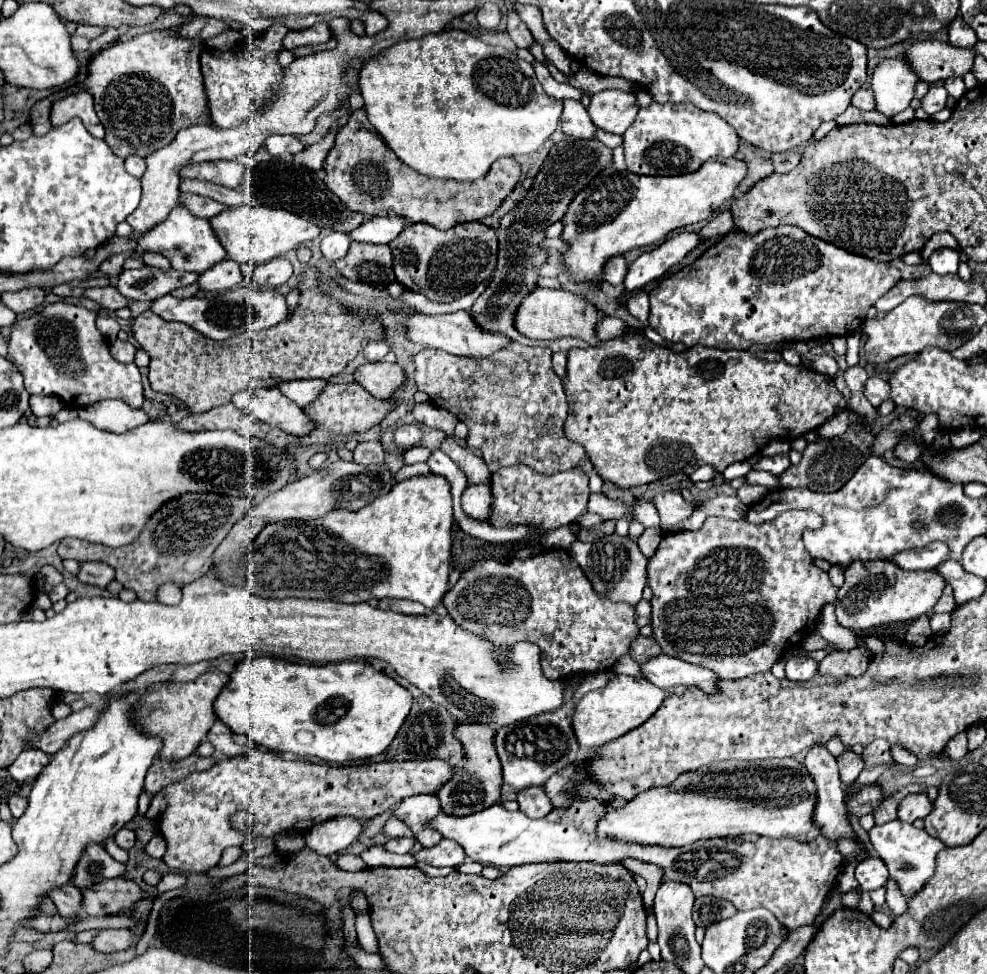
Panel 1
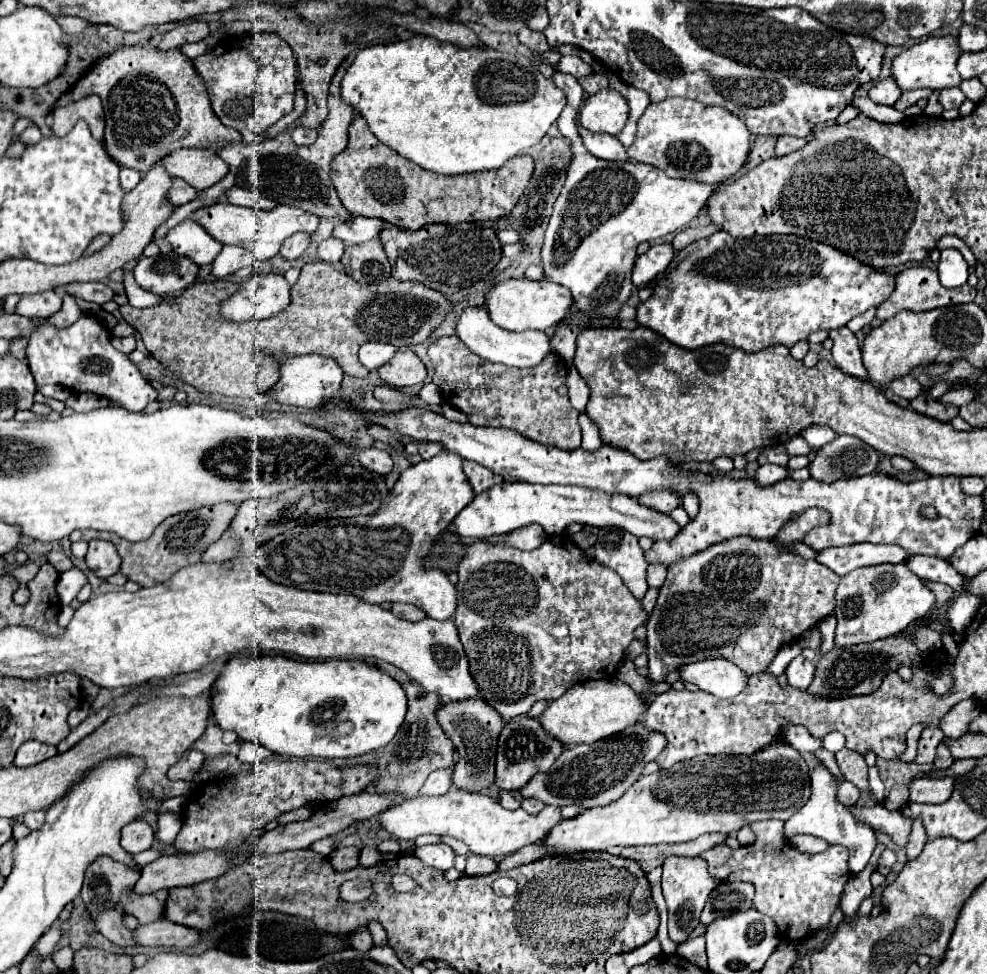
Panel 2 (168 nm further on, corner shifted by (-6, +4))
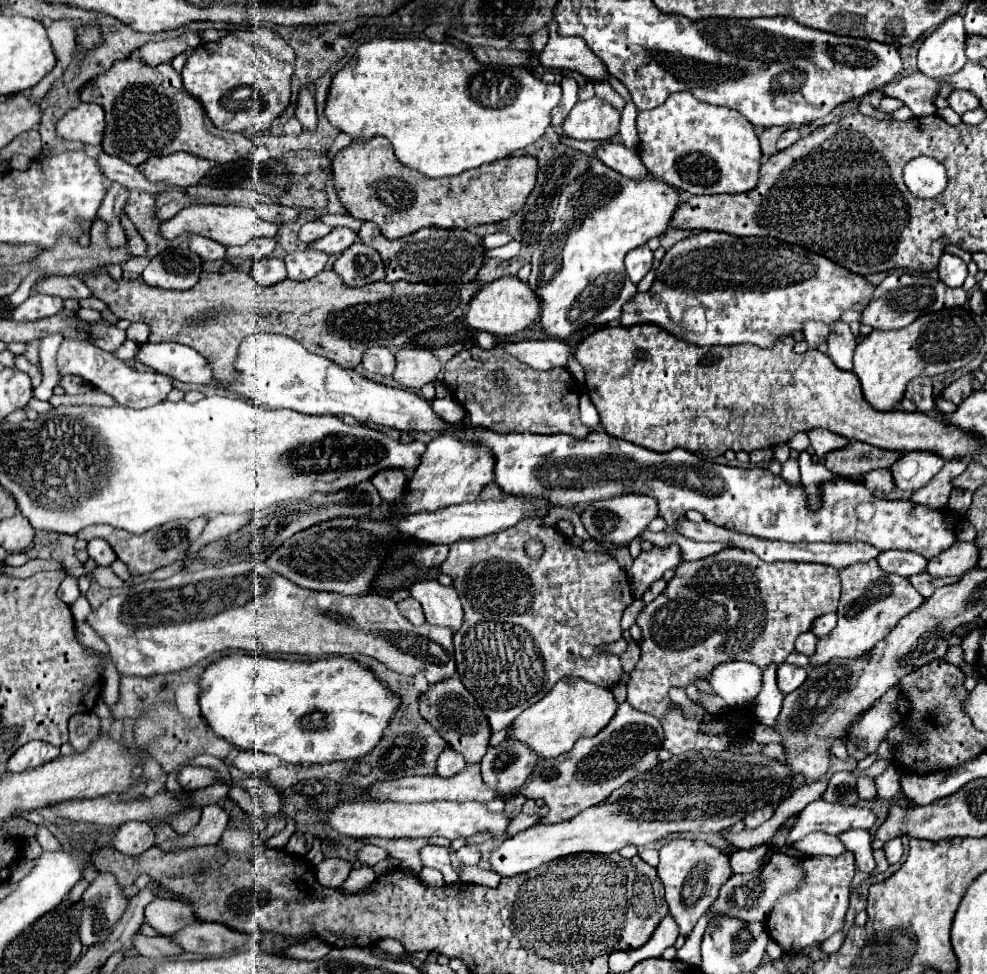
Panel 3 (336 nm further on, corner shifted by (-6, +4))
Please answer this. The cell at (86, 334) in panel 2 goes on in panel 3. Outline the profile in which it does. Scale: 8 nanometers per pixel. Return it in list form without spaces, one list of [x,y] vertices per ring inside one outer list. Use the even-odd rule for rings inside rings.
[[[66,338],[56,354],[56,368],[60,376],[80,376],[84,378],[90,386],[100,388],[102,392],[110,394],[116,404],[126,406],[126,408],[148,408],[166,398],[166,394],[172,390],[172,380],[170,376],[164,374],[154,374],[154,372],[144,372],[144,370],[132,370],[126,366],[126,362],[118,360],[112,352],[106,352],[102,348],[96,348],[92,342],[82,340],[82,338]]]

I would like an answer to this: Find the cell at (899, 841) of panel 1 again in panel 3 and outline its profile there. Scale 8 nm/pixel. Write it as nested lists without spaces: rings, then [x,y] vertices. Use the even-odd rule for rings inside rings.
[[[816,800],[800,812],[798,822],[788,836],[788,844],[804,838],[810,832],[840,834],[844,830],[854,830],[854,828],[870,830],[874,824],[876,824],[876,814],[868,808]]]

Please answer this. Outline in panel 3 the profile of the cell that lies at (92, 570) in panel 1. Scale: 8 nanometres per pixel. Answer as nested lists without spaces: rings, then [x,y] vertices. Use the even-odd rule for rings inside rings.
[[[94,538],[88,542],[88,554],[96,562],[96,566],[102,566],[102,568],[108,568],[116,560],[116,554],[112,552],[110,544],[100,538]]]

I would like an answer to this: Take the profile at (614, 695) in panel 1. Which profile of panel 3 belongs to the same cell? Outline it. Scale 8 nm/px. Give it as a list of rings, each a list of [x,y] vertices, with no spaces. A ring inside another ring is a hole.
[[[560,680],[542,700],[526,708],[510,730],[510,736],[524,740],[538,756],[554,758],[572,748],[578,738],[592,738],[608,726],[618,710],[618,700],[610,688],[586,680]]]

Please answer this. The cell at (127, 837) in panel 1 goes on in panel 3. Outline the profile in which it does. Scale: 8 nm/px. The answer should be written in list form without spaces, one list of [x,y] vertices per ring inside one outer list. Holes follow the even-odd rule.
[[[124,822],[112,838],[112,846],[118,852],[130,856],[140,854],[152,848],[154,844],[154,830],[148,822]]]

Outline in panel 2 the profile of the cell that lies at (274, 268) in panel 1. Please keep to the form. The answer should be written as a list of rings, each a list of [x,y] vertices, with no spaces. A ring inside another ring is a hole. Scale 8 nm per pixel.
[[[296,232],[296,236],[290,236],[288,240],[284,240],[284,244],[280,248],[280,254],[286,256],[288,260],[296,260],[310,246],[310,242],[312,242],[312,234],[304,234],[304,232],[300,234],[300,232]]]

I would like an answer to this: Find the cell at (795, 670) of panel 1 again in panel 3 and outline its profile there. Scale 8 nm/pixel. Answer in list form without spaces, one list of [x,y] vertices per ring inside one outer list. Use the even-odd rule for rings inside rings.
[[[780,664],[778,666],[778,686],[784,694],[794,692],[804,680],[806,680],[806,670],[800,666],[792,666],[792,664]]]

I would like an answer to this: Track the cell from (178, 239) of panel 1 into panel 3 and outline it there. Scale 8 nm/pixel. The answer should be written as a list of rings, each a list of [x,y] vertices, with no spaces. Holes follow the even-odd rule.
[[[194,234],[190,238],[190,250],[194,254],[198,254],[202,260],[222,260],[226,248],[218,242],[212,242],[210,238],[202,238],[198,234]]]

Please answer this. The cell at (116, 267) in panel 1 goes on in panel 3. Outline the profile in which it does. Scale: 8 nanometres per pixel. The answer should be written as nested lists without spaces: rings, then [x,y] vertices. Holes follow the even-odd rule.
[[[264,258],[254,262],[252,276],[260,286],[274,286],[286,280],[286,264],[280,258]]]

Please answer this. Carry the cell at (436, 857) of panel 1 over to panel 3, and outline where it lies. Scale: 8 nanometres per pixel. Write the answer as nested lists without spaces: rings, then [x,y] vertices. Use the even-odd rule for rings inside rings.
[[[436,844],[424,846],[420,850],[420,860],[422,860],[422,866],[430,866],[430,868],[440,870],[448,884],[458,882],[458,876],[450,864],[450,850],[446,846],[436,846]]]

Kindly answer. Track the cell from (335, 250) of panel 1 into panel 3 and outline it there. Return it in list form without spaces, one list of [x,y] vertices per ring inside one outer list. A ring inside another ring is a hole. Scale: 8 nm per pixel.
[[[314,248],[296,250],[284,258],[286,268],[288,268],[288,278],[290,280],[308,280],[324,270],[328,258],[330,256],[326,252],[320,252]]]

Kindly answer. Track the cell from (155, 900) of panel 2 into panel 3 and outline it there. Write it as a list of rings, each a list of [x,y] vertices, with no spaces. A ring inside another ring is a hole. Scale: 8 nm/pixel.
[[[154,898],[146,906],[146,922],[156,928],[158,934],[168,936],[188,926],[190,922],[196,922],[196,918],[192,916],[192,908],[184,902],[170,898]]]

